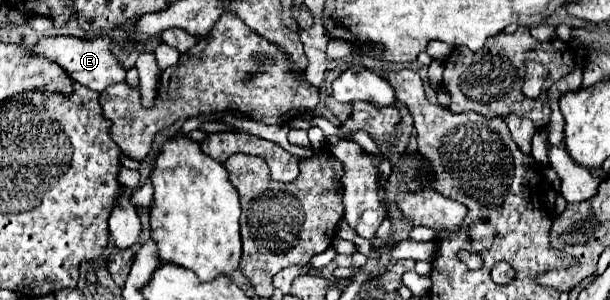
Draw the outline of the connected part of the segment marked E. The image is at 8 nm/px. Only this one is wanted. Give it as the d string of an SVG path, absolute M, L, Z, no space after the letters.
M45 36L33 48L29 48L29 52L41 54L43 58L57 62L79 84L91 90L103 92L107 86L125 80L125 68L119 64L117 56L111 52L111 44L113 44L113 36L97 36L93 40L83 40L77 36Z

